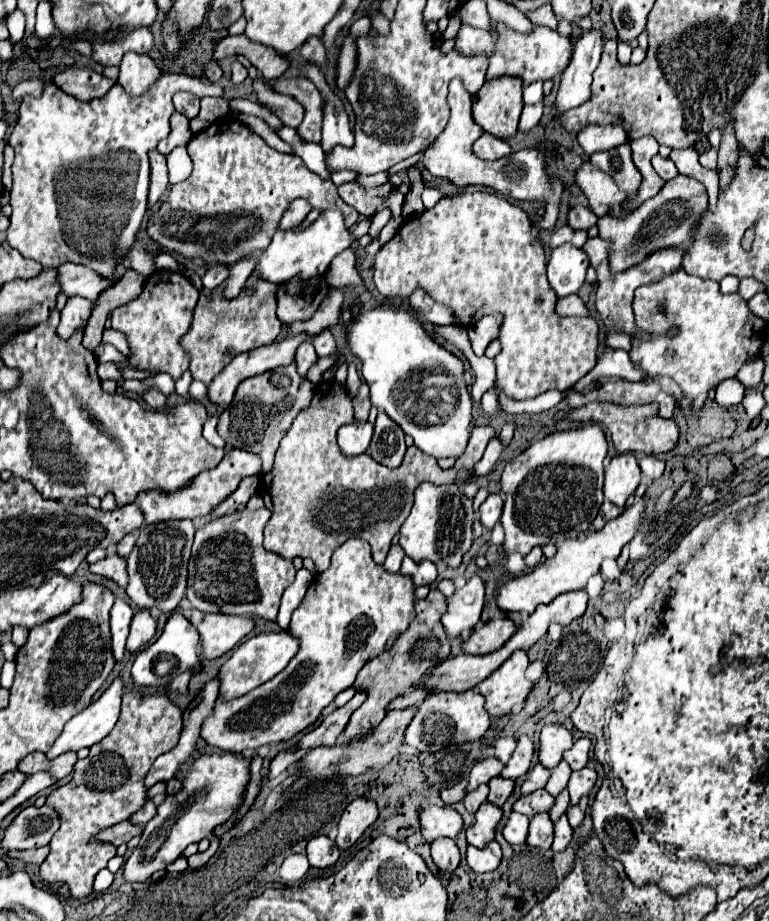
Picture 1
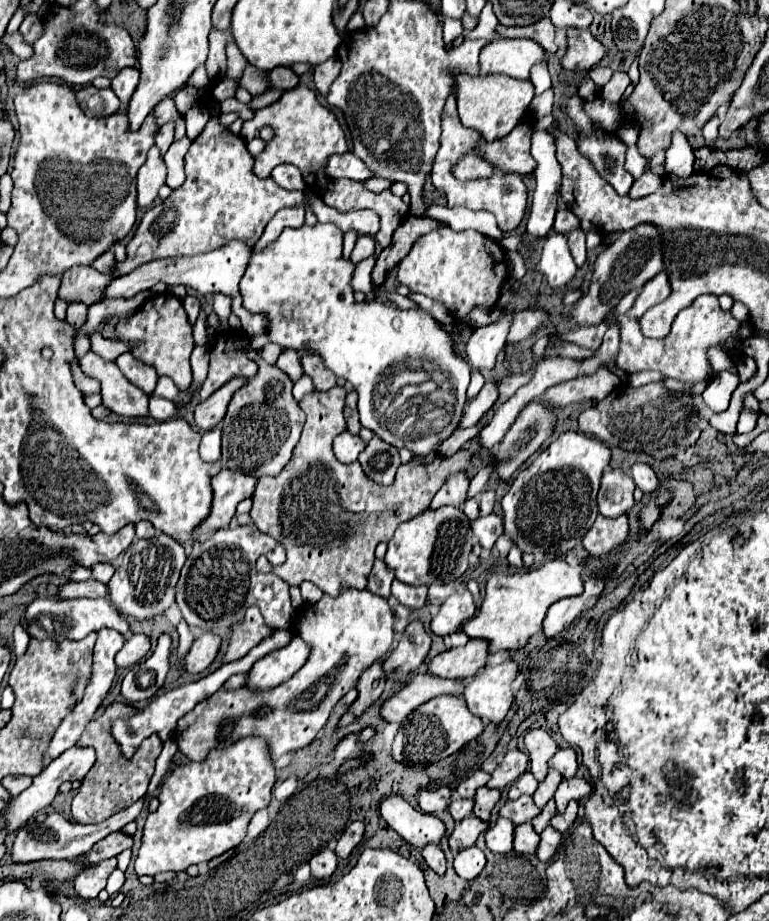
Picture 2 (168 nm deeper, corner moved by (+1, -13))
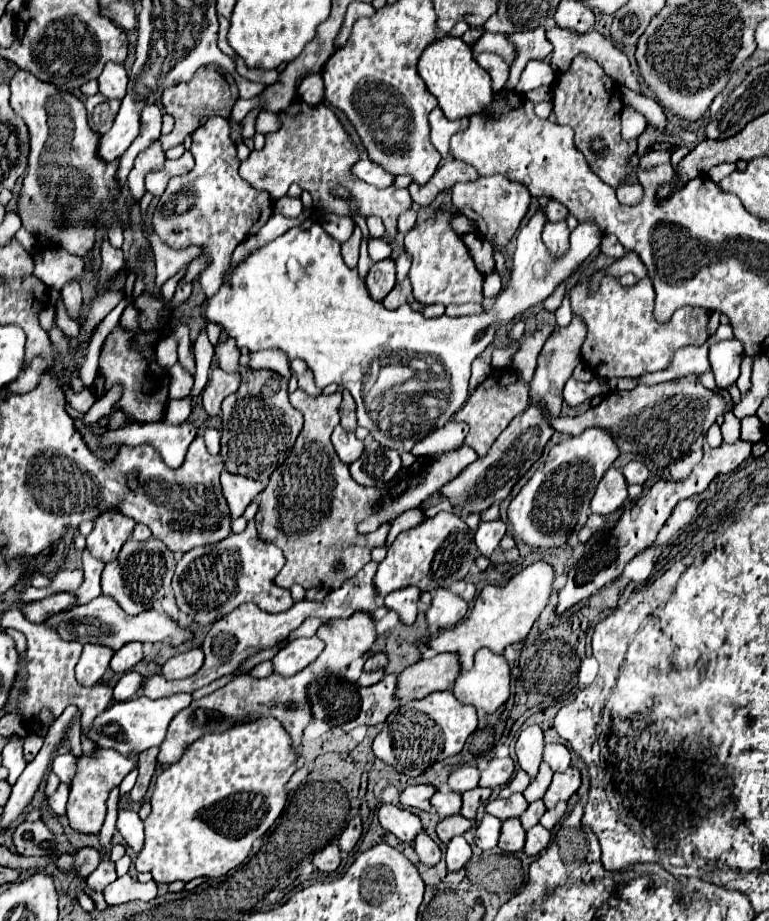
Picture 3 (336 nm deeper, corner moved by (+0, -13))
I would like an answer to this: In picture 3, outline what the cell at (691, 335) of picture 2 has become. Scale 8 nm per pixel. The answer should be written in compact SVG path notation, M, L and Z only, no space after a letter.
M604 275L598 291L590 293L590 279L582 279L572 287L572 309L588 329L582 343L582 363L602 379L640 377L652 371L664 371L676 349L686 345L704 345L708 339L708 309L682 307L668 323L658 323L652 317L655 293L650 279L644 277L632 287L624 287L616 277Z

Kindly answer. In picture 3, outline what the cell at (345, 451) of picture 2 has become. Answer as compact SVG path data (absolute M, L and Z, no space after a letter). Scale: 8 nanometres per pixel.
M340 425L332 433L332 445L334 445L340 461L346 465L356 461L364 451L364 443L352 431L344 431Z

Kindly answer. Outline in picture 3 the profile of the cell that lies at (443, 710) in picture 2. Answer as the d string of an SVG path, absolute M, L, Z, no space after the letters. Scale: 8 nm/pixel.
M452 691L430 693L422 699L402 703L398 709L394 709L394 713L390 713L386 719L384 729L376 735L372 749L378 759L386 761L396 771L408 777L416 777L424 773L420 769L428 769L434 761L442 761L450 755L460 753L468 735L474 733L476 725L476 709L462 705L452 697Z

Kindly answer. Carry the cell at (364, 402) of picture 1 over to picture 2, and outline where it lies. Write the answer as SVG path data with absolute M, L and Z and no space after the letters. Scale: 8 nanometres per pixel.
M349 391L347 393L347 403L345 403L345 419L347 419L347 431L357 435L361 425L359 425L359 413L357 413L357 393Z

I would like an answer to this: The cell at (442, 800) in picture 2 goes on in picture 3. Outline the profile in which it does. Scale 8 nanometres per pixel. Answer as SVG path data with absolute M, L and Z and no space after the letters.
M412 785L412 787L406 787L404 791L400 791L398 799L404 807L428 811L430 809L430 797L434 793L436 793L436 789L432 785Z

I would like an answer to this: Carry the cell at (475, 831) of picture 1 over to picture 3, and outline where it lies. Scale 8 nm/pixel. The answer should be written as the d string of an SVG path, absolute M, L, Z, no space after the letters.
M452 815L452 817L444 817L438 821L436 825L436 835L442 843L450 841L450 837L462 835L464 831L468 831L474 825L472 819L462 819L460 815Z

